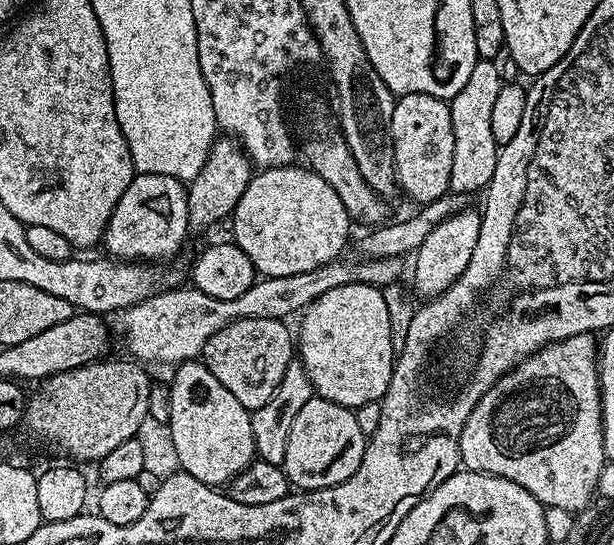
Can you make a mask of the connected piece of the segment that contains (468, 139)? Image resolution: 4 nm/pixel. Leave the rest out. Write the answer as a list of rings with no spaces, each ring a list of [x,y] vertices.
[[[480,60],[476,68],[468,75],[468,84],[456,92],[456,96],[449,99],[448,105],[452,116],[452,136],[454,137],[454,147],[452,148],[452,174],[450,176],[450,188],[454,192],[471,192],[479,186],[485,187],[489,183],[492,172],[496,172],[496,160],[500,147],[492,136],[492,108],[496,101],[496,96],[500,93],[500,88],[504,85],[504,77],[498,71],[499,63],[494,60]]]

